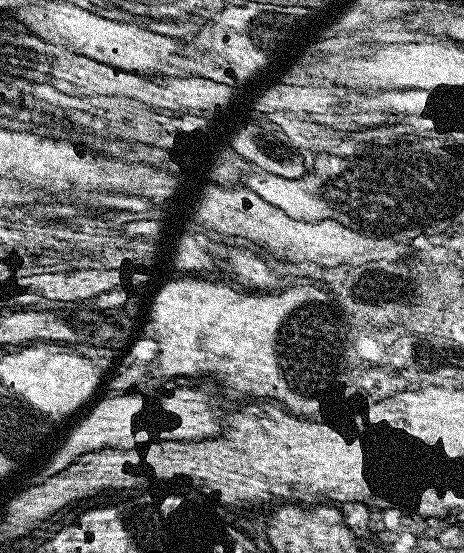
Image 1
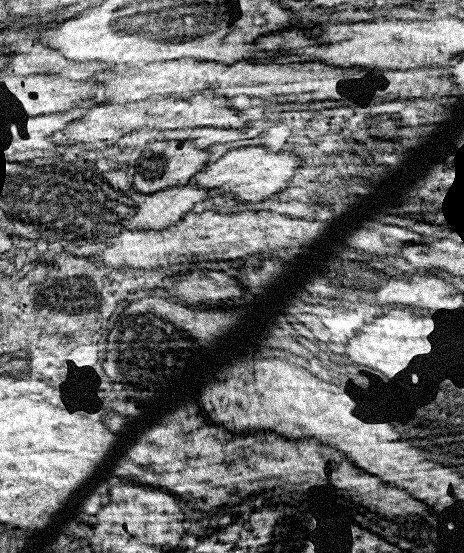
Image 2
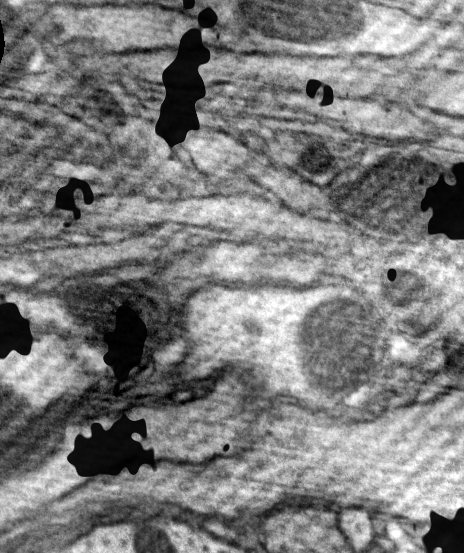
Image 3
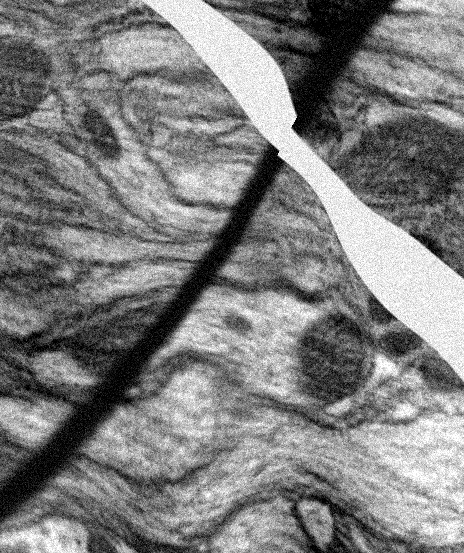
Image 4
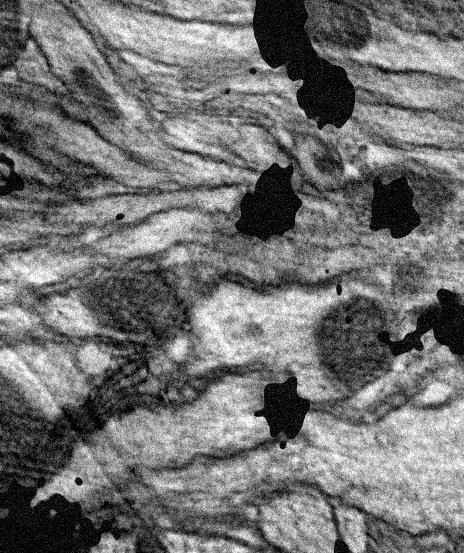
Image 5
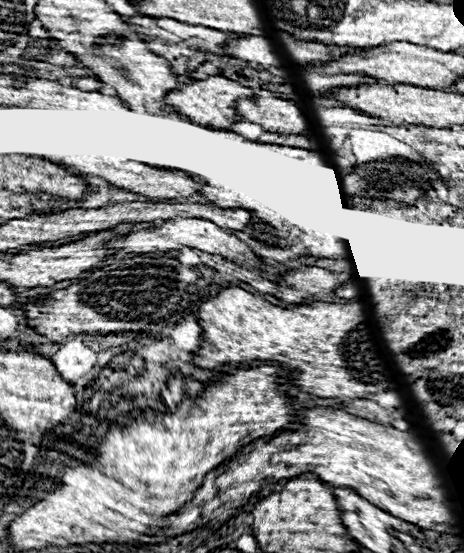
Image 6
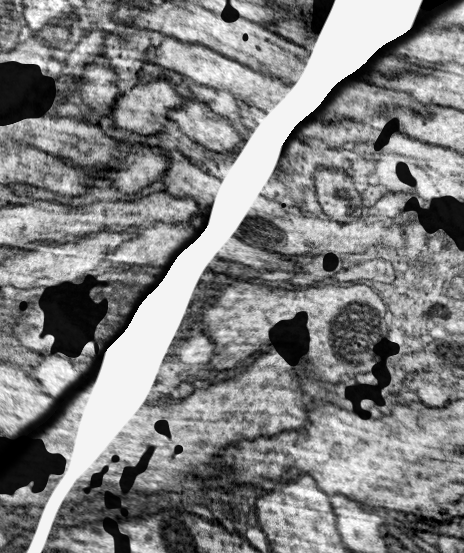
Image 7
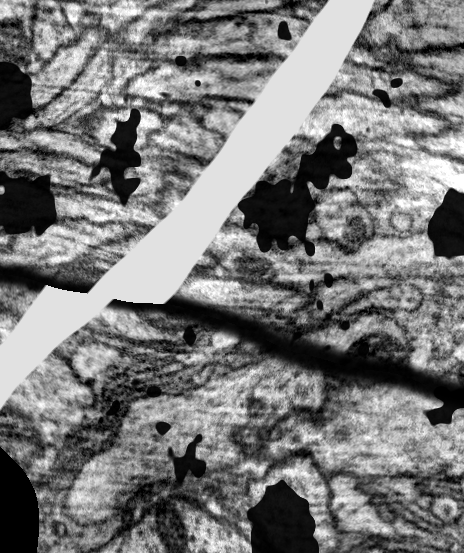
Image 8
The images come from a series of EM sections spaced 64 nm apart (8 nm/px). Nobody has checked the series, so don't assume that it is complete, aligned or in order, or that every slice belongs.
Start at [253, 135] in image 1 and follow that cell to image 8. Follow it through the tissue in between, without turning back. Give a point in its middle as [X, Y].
[342, 220]

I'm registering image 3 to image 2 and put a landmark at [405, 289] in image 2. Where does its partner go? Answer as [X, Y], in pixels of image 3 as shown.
[40, 306]

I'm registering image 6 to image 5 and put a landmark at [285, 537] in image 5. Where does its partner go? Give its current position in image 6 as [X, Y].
[276, 541]

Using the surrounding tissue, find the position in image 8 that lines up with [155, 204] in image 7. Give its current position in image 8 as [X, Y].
[135, 214]

